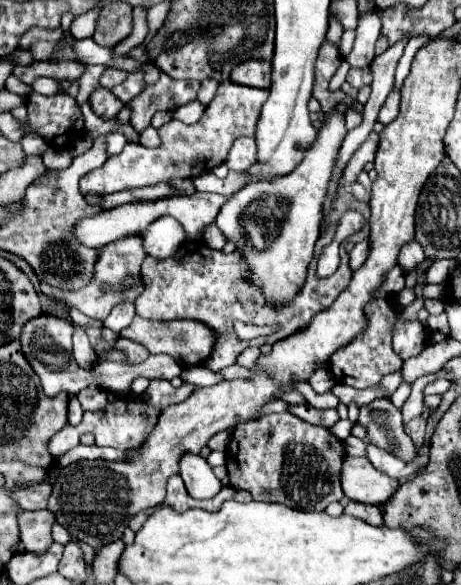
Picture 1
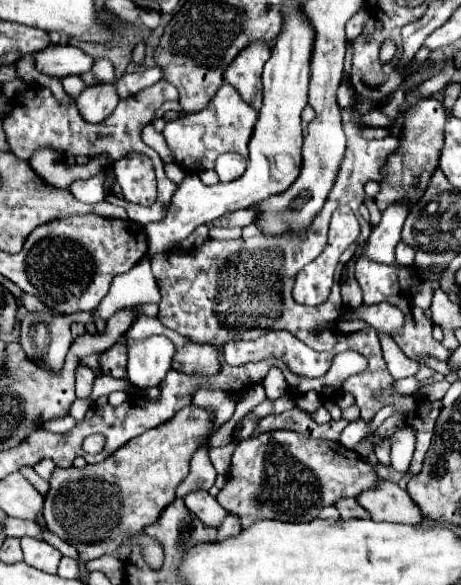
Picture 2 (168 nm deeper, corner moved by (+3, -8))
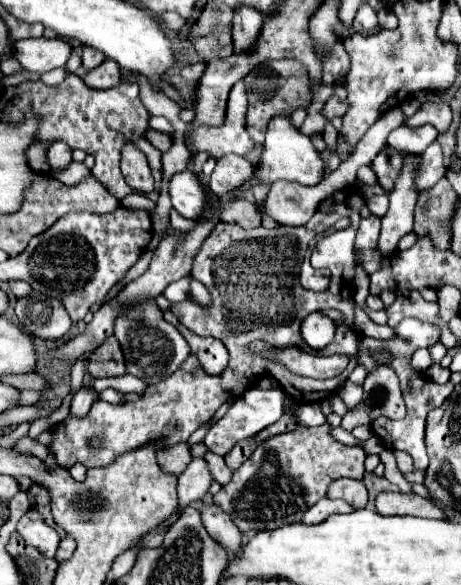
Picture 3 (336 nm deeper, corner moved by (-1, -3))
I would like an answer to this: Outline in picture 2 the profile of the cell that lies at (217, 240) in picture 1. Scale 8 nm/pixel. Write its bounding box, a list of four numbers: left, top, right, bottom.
[209,227,241,239]

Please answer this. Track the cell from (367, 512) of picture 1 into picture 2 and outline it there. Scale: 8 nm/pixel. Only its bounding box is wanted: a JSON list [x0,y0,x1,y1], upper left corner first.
[335,499,369,519]

